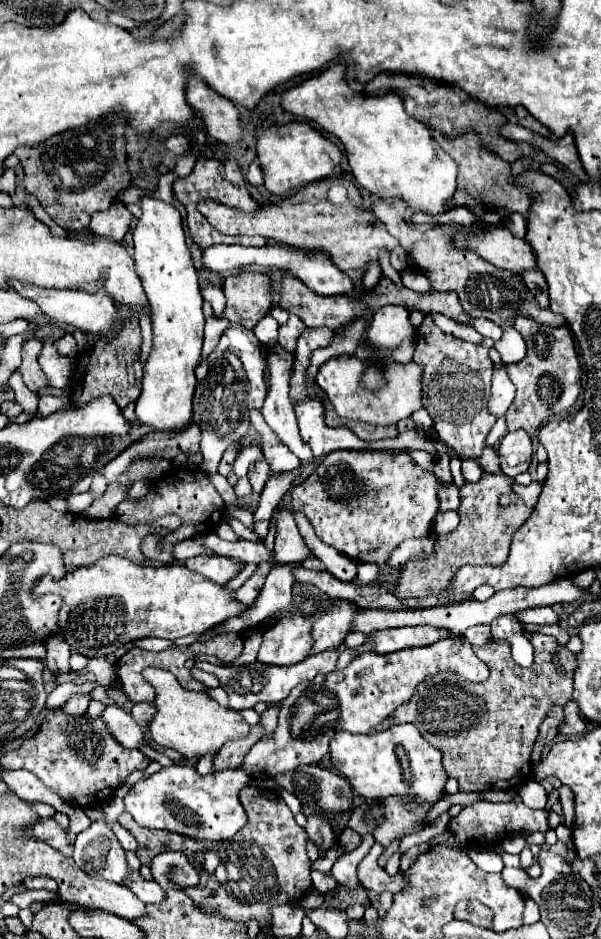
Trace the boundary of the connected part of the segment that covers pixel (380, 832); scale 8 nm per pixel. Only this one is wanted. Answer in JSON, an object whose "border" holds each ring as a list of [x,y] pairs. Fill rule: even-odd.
{"border":[[[387,797],[385,819],[373,831],[375,841],[387,847],[395,837],[405,837],[409,833],[419,831],[421,827],[415,827],[415,823],[427,815],[429,807],[431,805],[417,805],[417,809],[407,809],[407,801],[403,801],[401,797]]]}

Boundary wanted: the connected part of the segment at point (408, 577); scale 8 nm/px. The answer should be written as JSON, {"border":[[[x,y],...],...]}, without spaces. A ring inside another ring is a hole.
{"border":[[[483,473],[477,483],[465,483],[459,493],[461,493],[461,505],[459,505],[459,515],[461,523],[455,531],[437,535],[433,555],[431,557],[417,557],[413,561],[407,561],[397,577],[397,585],[393,589],[395,597],[429,597],[429,595],[439,595],[445,601],[447,585],[451,577],[457,573],[461,565],[499,565],[507,559],[509,545],[513,533],[527,521],[531,515],[531,509],[521,501],[521,497],[515,495],[511,487],[511,479],[507,475],[493,475],[493,473]],[[501,493],[507,493],[511,497],[511,505],[507,509],[499,509],[497,499]]]}

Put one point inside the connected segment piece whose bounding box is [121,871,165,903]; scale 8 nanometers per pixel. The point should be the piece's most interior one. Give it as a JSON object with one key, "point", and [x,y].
{"point":[148,891]}

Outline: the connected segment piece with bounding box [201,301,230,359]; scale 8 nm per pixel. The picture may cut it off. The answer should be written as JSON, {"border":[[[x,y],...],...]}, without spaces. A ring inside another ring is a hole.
{"border":[[[204,301],[203,313],[205,316],[205,327],[203,337],[203,351],[201,351],[201,359],[205,359],[211,349],[215,349],[215,345],[218,345],[223,331],[229,327],[230,323],[227,319],[218,319],[213,316],[211,311],[211,305],[209,302]]]}

